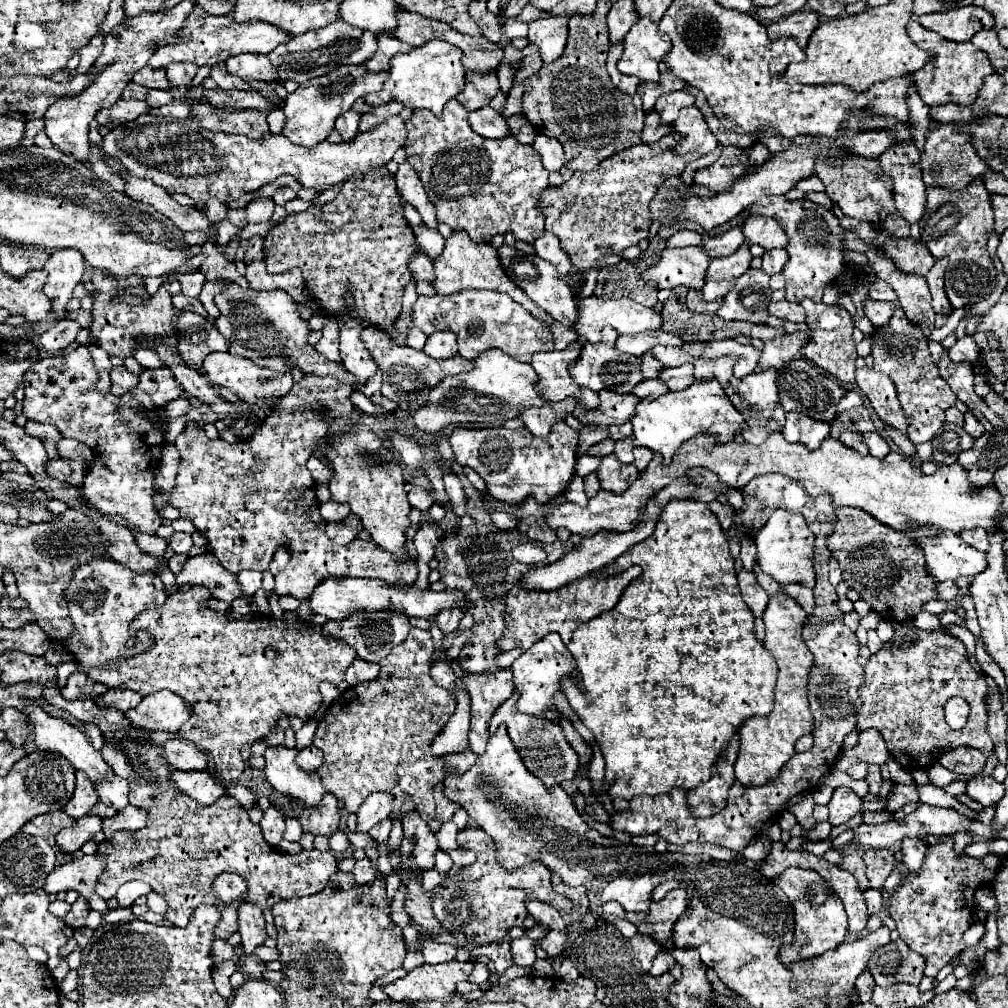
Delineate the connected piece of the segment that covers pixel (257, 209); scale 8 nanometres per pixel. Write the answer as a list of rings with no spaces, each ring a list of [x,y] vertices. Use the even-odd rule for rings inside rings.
[[[266,197],[254,199],[246,207],[246,221],[248,223],[264,223],[264,221],[270,221],[272,211],[274,211],[274,201],[272,199],[266,199]]]

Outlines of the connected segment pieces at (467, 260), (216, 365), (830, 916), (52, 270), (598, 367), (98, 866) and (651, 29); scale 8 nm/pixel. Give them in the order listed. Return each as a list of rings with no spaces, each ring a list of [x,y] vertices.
[[[454,229],[454,231],[452,231],[452,237],[446,239],[446,247],[444,247],[442,255],[436,257],[432,263],[434,263],[434,273],[436,273],[436,279],[432,281],[432,287],[436,289],[436,293],[448,295],[448,293],[456,293],[456,291],[462,291],[462,289],[492,289],[492,291],[504,291],[504,293],[508,293],[514,301],[518,301],[524,309],[528,309],[534,317],[538,317],[538,319],[544,321],[546,325],[552,325],[552,317],[550,317],[548,313],[544,313],[544,309],[540,309],[530,297],[526,297],[526,295],[522,293],[522,289],[516,287],[516,283],[512,283],[512,281],[508,279],[508,275],[506,275],[504,269],[500,267],[496,249],[490,247],[488,243],[476,245],[476,243],[470,241],[468,233]]]
[[[210,353],[204,359],[204,373],[206,373],[210,383],[226,387],[232,393],[236,393],[242,401],[254,403],[254,405],[260,405],[260,407],[272,405],[278,397],[286,395],[292,389],[292,373],[280,373],[280,371],[262,369],[262,367],[254,365],[252,361],[248,361],[244,357],[230,355],[230,353]]]
[[[830,897],[820,907],[812,907],[808,903],[804,903],[804,901],[798,901],[798,903],[794,903],[794,913],[796,913],[794,941],[790,943],[790,947],[782,955],[786,963],[796,963],[798,959],[814,959],[818,955],[826,953],[828,949],[838,949],[842,945],[844,937],[848,935],[846,913],[844,913],[842,901],[838,897]]]
[[[58,249],[50,255],[44,265],[48,273],[48,281],[44,285],[44,293],[52,303],[54,319],[68,317],[68,303],[72,299],[74,287],[82,281],[84,275],[84,257],[76,249]]]
[[[606,327],[602,331],[602,341],[600,343],[584,343],[582,351],[580,351],[580,361],[576,361],[576,365],[572,365],[572,369],[568,369],[572,373],[572,379],[580,385],[580,387],[592,387],[592,389],[602,389],[610,383],[614,383],[614,391],[616,393],[630,393],[632,387],[642,381],[644,377],[640,375],[640,365],[638,359],[626,353],[618,353],[614,351],[614,341],[616,341],[618,333],[612,327]]]
[[[102,853],[84,855],[74,859],[62,867],[56,867],[48,877],[44,891],[46,893],[60,893],[68,889],[76,889],[84,899],[90,899],[96,891],[96,881],[106,869],[106,857]]]
[[[640,17],[624,39],[618,71],[624,75],[634,75],[642,81],[658,81],[660,59],[670,51],[670,47],[668,37],[660,35],[648,17]]]

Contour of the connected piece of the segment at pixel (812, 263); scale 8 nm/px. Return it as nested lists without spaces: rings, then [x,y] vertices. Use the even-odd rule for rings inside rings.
[[[770,195],[756,201],[750,207],[750,213],[760,213],[776,219],[784,229],[784,233],[788,235],[788,247],[786,247],[788,261],[782,269],[782,275],[786,277],[786,287],[784,287],[786,301],[800,303],[804,297],[820,301],[826,285],[838,281],[846,271],[846,267],[850,269],[850,265],[844,259],[844,249],[846,249],[844,227],[840,225],[834,211],[806,199],[788,201],[786,197]]]

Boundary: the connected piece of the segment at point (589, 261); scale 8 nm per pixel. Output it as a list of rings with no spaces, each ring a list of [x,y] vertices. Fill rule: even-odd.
[[[668,133],[650,145],[634,145],[600,163],[596,171],[576,171],[564,185],[546,187],[540,193],[538,209],[544,213],[546,231],[560,239],[560,247],[568,253],[572,265],[588,271],[606,255],[620,255],[624,249],[638,245],[648,237],[650,213],[648,201],[658,185],[670,175],[682,175],[688,157],[672,155],[670,149],[680,141],[678,133]]]

